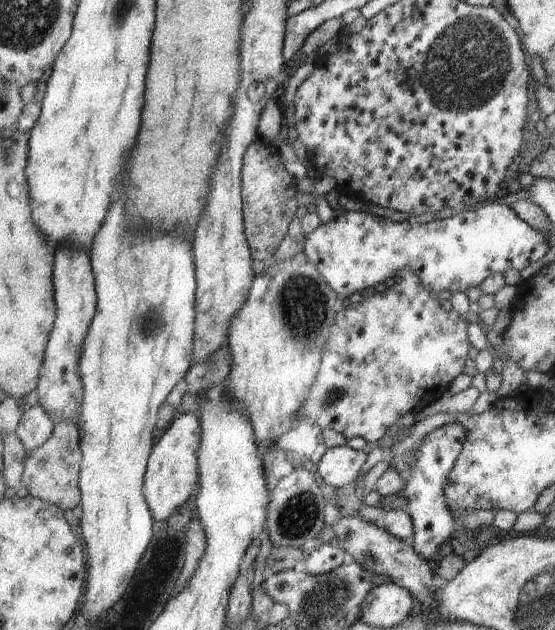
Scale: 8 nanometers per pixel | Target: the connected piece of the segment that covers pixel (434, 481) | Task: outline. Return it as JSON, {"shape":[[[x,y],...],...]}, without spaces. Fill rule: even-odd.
{"shape":[[[451,423],[441,429],[433,431],[425,445],[419,449],[417,461],[415,461],[415,473],[409,479],[406,487],[405,498],[408,511],[415,521],[415,535],[412,544],[417,551],[428,560],[439,562],[443,554],[439,551],[442,547],[448,547],[447,540],[451,539],[453,531],[457,529],[457,523],[447,503],[447,477],[454,469],[458,455],[462,453],[462,445],[465,441],[465,429],[459,423]]]}

